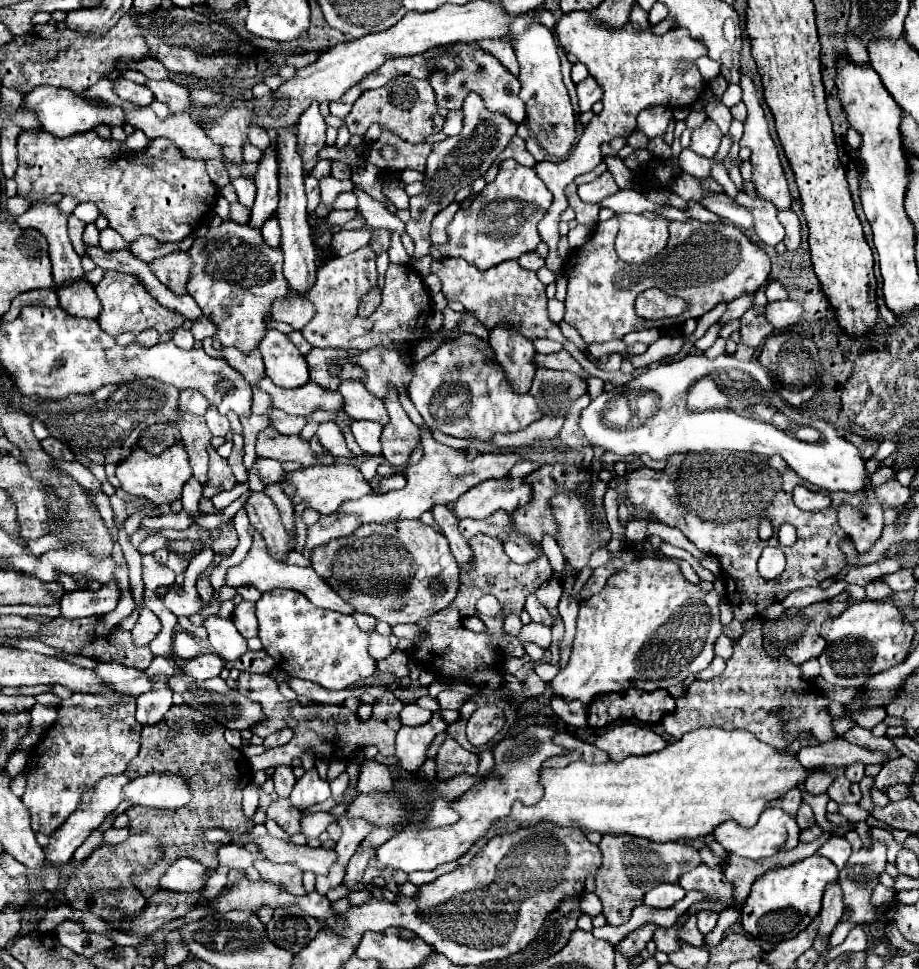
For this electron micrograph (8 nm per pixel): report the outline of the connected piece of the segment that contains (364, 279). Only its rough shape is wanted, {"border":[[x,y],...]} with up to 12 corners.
{"border":[[370,246],[318,266],[304,294],[314,348],[396,348],[430,338],[430,296],[390,264],[364,320],[352,292],[376,270]]}

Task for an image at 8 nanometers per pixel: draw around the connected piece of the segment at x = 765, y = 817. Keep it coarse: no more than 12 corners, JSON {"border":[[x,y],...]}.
{"border":[[782,808],[752,828],[728,820],[714,838],[730,854],[762,860],[796,848],[800,828]]}

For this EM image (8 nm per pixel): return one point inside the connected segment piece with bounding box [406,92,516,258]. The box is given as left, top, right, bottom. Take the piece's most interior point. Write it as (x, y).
(485, 134)

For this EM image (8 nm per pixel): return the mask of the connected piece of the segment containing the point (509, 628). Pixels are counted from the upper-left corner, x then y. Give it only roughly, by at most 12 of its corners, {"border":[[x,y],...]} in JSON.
{"border":[[514,614],[504,620],[507,634],[517,637],[522,627],[520,617]]}

